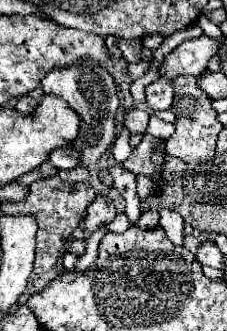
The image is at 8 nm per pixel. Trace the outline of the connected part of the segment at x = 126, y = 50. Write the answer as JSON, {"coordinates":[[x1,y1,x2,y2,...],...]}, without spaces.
{"coordinates":[[138,38,138,40,116,40,116,46,120,48,122,58,124,58,126,62,130,62,130,64,138,62,138,48,142,46,140,42,142,42,140,38]]}

